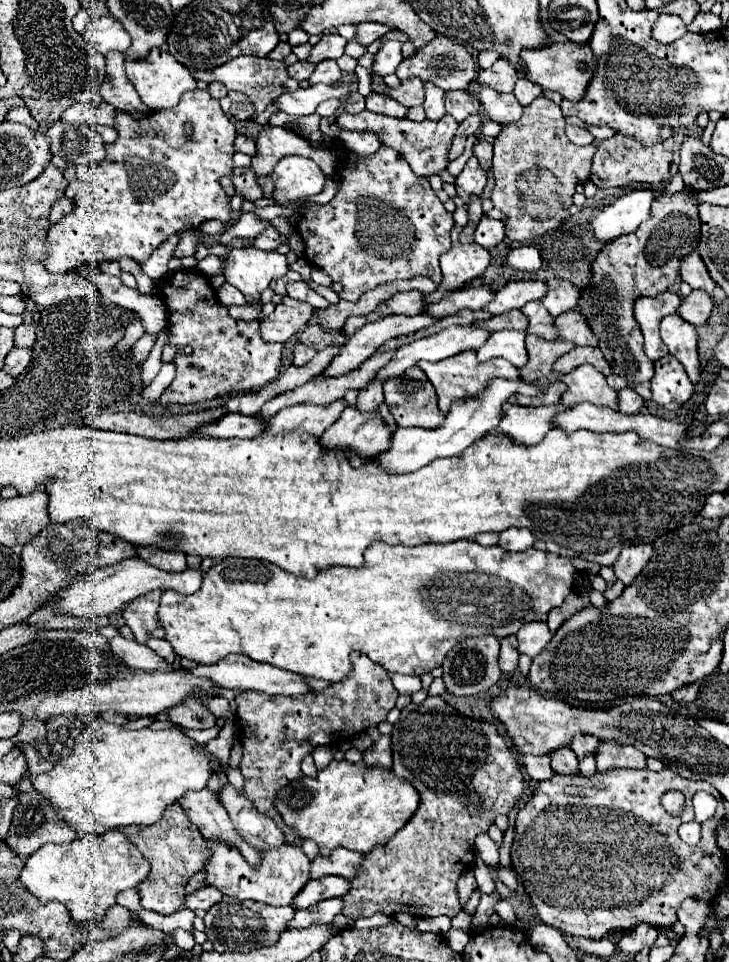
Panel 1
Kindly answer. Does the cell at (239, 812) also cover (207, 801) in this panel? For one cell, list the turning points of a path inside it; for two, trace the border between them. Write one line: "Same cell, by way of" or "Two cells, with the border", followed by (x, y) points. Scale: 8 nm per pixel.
Two cells, with the border (218, 794), (220, 802), (228, 811), (230, 820), (233, 822), (237, 833), (240, 834), (246, 844), (253, 846), (253, 849), (259, 850), (261, 853)

